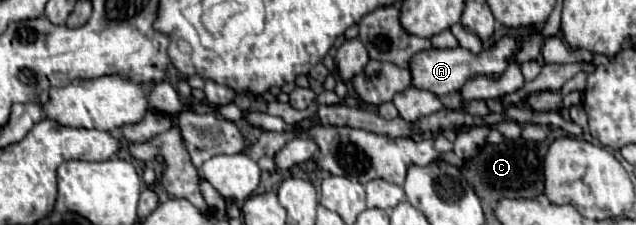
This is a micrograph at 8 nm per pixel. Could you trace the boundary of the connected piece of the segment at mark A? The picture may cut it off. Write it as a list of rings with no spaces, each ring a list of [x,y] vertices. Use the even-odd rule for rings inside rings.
[[[502,36],[496,44],[492,44],[488,50],[484,48],[482,52],[474,54],[466,48],[446,48],[446,50],[440,50],[440,48],[430,48],[430,50],[424,50],[424,52],[418,52],[414,58],[412,58],[412,64],[410,64],[410,70],[412,70],[412,84],[420,90],[430,90],[434,92],[436,96],[444,96],[444,94],[450,94],[450,92],[458,92],[468,80],[472,78],[478,78],[478,76],[484,76],[488,80],[500,80],[506,72],[506,68],[514,62],[516,54],[520,52],[524,44],[524,38],[522,36]]]

